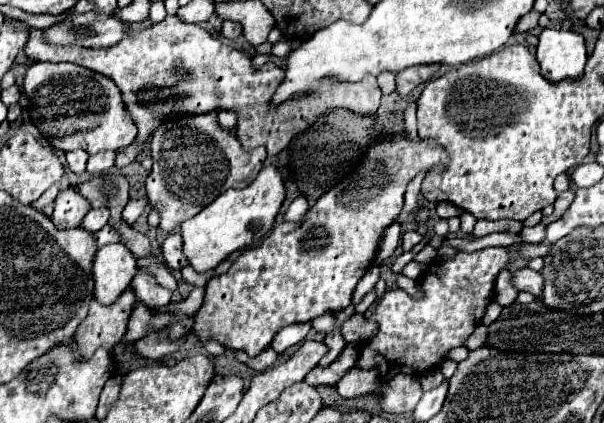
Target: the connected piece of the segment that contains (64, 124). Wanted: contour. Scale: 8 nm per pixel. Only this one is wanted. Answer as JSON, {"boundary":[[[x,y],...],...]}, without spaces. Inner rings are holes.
{"boundary":[[[42,61],[32,63],[24,75],[22,93],[32,107],[32,109],[28,109],[28,113],[34,121],[34,125],[48,139],[48,143],[60,151],[84,149],[90,155],[104,151],[104,149],[116,151],[116,149],[132,143],[132,139],[136,137],[136,125],[128,119],[128,115],[124,111],[124,103],[120,99],[118,87],[114,87],[114,83],[108,77],[94,73],[90,69],[84,69],[80,65],[74,65],[74,63],[42,63]]]}

